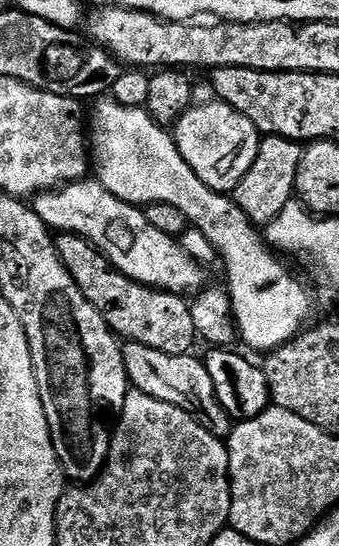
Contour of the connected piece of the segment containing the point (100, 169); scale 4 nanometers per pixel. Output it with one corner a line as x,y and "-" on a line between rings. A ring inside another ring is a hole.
110,97
100,98
95,105
95,112
92,115
90,112
89,115
89,159
98,183
126,203
177,205
177,209
185,213
188,224
205,237
209,237
209,241
221,256
221,263
223,259
224,265
227,266
225,286
231,293
235,322
244,344
247,342
255,351
270,353
282,343
294,339
304,330
306,323
303,322
311,315
311,295
301,280
291,276
290,269
269,246
260,228
252,223
249,217
245,217
245,213
235,204
230,194
209,189
209,185
205,185
205,181
201,181
201,177
197,177
197,173
189,169
189,165
177,149
172,132
156,123
144,108
126,107

